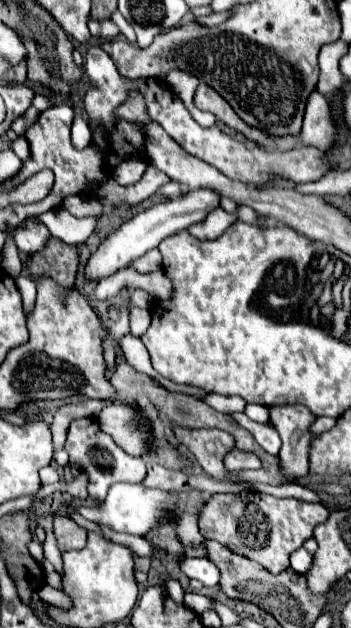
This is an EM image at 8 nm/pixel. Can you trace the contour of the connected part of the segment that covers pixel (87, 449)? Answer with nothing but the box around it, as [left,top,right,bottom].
[66,418,146,502]

